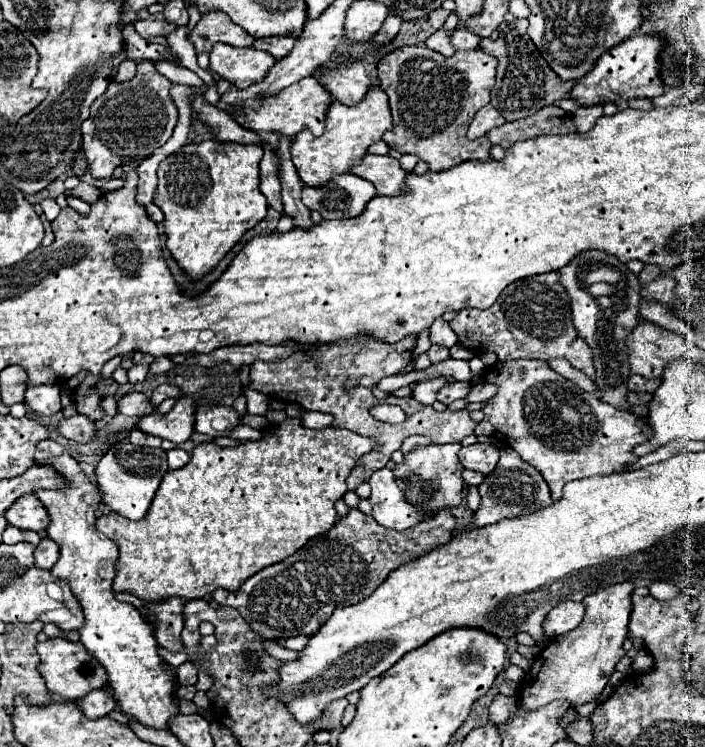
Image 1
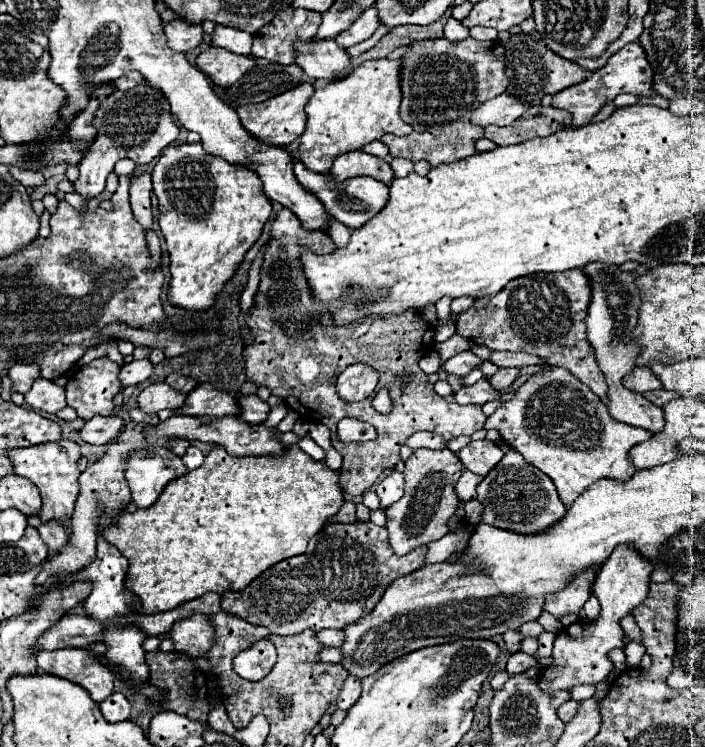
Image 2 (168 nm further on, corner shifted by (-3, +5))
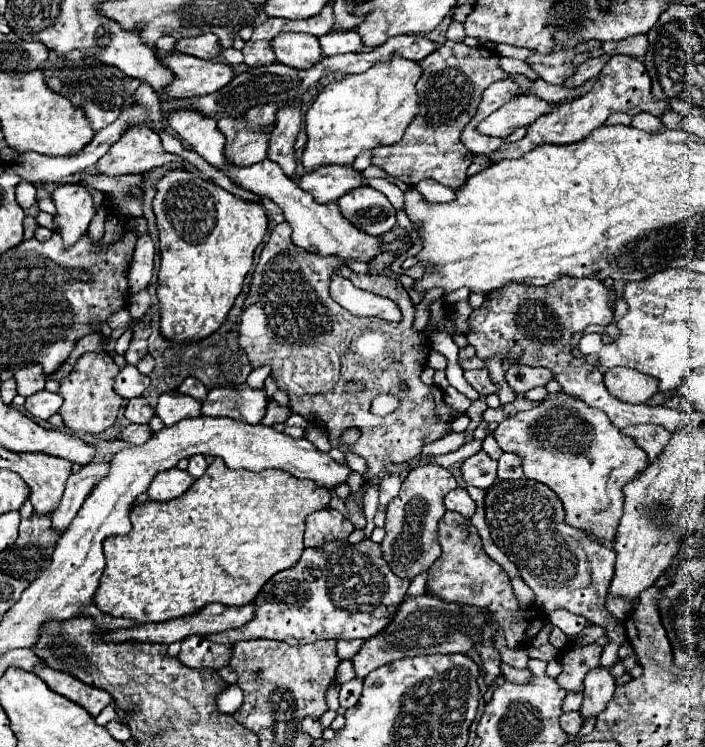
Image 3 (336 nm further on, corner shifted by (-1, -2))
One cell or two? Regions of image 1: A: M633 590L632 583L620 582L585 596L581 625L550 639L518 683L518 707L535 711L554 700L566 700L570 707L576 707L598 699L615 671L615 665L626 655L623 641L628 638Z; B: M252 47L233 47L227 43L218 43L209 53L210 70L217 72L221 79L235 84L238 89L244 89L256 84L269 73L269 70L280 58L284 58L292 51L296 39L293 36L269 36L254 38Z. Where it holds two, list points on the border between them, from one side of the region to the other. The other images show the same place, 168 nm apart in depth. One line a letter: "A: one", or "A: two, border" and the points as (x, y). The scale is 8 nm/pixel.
A: one
B: two, border (251, 47), (265, 49), (278, 58)

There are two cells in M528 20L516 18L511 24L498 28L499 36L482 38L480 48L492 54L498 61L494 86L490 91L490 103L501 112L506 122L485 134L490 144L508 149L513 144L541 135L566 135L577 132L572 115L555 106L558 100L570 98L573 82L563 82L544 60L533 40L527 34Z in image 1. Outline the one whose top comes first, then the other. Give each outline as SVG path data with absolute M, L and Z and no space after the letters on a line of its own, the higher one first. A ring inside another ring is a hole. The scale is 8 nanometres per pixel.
M516 18L511 24L500 25L499 36L495 40L487 37L480 41L481 50L492 54L498 61L495 83L490 91L490 103L508 122L532 116L541 108L554 105L558 100L567 100L575 83L563 82L558 78L527 34L527 27L528 20Z
M545 106L532 116L512 122L506 121L502 126L492 128L485 137L490 140L490 144L498 144L508 149L515 143L541 135L571 134L577 132L571 116L559 106Z

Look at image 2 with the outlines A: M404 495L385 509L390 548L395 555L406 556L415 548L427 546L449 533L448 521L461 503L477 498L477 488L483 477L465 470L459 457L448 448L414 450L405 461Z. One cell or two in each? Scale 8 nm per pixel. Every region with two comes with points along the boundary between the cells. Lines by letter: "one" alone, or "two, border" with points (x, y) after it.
A: two, border (464, 469), (454, 485), (456, 496), (461, 502)

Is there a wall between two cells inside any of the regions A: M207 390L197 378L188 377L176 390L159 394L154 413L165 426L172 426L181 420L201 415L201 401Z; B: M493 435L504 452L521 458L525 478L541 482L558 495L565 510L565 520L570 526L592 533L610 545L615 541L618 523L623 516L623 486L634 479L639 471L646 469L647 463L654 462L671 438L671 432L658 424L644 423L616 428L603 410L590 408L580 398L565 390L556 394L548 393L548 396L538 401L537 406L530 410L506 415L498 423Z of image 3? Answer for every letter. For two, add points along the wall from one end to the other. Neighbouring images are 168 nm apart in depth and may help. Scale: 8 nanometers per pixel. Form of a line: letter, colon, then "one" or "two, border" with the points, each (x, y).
A: two, border (175, 390), (188, 395), (200, 401)
B: two, border (619, 431), (629, 435), (635, 441), (647, 456), (648, 462)

